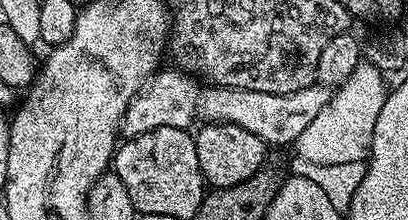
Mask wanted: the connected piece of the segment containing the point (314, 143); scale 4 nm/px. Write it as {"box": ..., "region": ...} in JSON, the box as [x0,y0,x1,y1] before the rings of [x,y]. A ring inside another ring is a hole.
{"box":[294,61,390,165],"region":[[[362,61],[346,77],[341,87],[335,88],[330,101],[302,129],[296,138],[294,151],[297,156],[313,162],[314,165],[349,164],[350,161],[367,160],[372,150],[374,124],[378,121],[378,113],[382,113],[382,105],[386,101],[390,87],[384,84],[385,72],[379,71],[373,63]]]}

